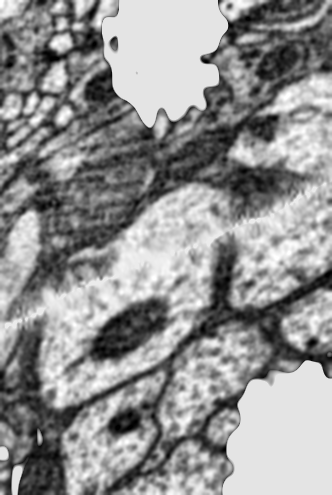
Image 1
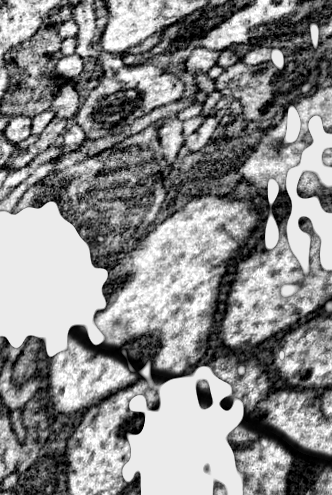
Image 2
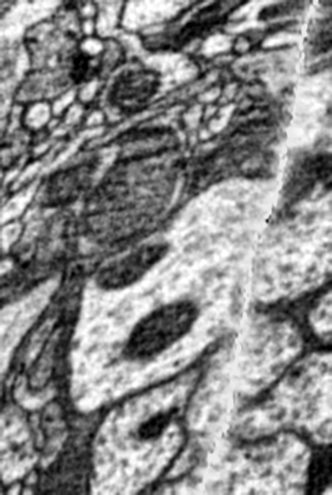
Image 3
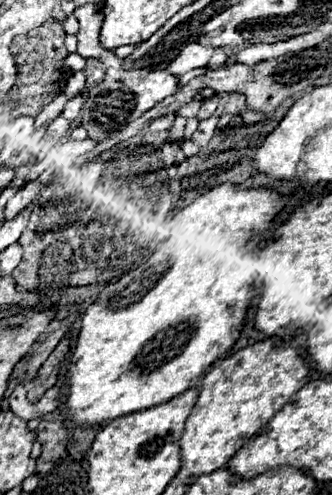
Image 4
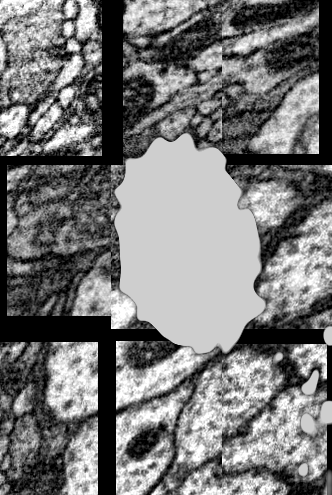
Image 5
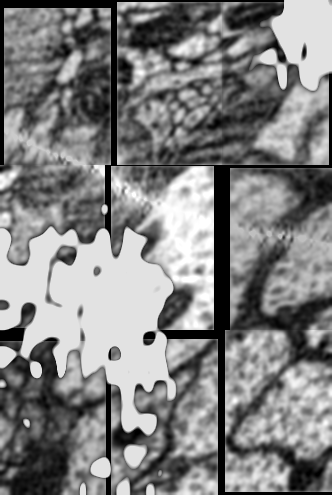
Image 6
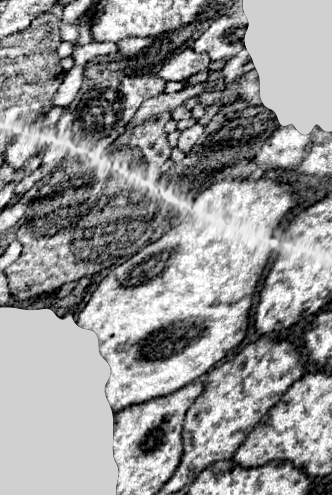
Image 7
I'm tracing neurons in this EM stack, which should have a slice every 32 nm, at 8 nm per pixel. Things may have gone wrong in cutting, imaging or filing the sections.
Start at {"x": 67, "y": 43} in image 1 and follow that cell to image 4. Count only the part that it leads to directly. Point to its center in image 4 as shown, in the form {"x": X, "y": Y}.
{"x": 76, "y": 62}

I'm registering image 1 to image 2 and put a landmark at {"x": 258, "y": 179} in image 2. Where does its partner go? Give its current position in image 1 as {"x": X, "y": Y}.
{"x": 249, "y": 158}

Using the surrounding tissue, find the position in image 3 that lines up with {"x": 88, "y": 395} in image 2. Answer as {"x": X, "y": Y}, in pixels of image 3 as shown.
{"x": 102, "y": 401}

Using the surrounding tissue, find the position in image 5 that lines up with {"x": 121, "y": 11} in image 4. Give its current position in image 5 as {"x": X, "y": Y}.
{"x": 143, "y": 0}

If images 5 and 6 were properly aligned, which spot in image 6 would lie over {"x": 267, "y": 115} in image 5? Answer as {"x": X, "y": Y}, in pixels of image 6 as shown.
{"x": 263, "y": 114}

